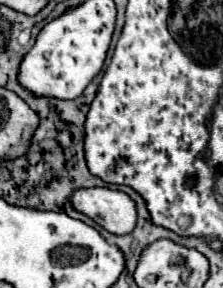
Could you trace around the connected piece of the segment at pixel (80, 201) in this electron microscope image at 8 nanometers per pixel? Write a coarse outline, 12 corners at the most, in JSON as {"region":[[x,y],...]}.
{"region":[[84,188],[70,202],[112,234],[130,234],[136,204],[122,190]]}

